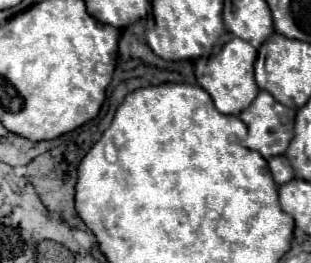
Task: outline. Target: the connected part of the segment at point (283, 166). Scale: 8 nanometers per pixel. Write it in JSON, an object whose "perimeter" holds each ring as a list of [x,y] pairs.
{"perimeter":[[[275,156],[275,158],[271,158],[271,160],[269,160],[269,168],[271,168],[273,178],[275,178],[275,182],[277,182],[279,186],[285,184],[285,182],[289,182],[289,180],[293,178],[293,168],[291,168],[291,164],[287,162],[285,156]]]}

